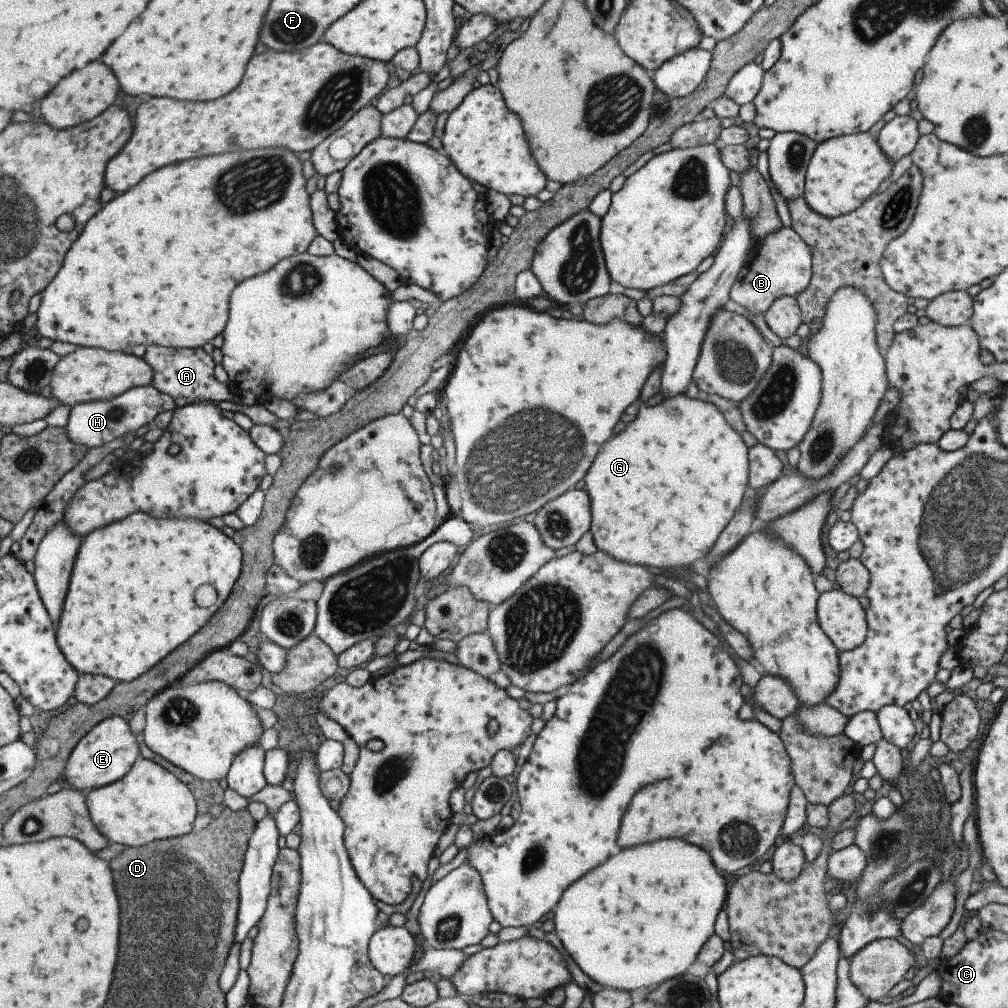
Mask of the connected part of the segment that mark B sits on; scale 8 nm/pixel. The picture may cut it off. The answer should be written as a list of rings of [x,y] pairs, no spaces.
[[[781,225],[777,231],[766,235],[752,250],[753,257],[744,262],[744,266],[738,271],[737,279],[728,293],[728,298],[742,306],[748,313],[763,314],[777,298],[786,295],[794,298],[808,286],[811,277],[812,255],[805,242],[791,228]]]

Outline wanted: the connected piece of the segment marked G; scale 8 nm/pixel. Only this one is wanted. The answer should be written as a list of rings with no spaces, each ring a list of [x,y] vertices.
[[[684,394],[665,399],[655,406],[641,406],[637,418],[625,426],[625,430],[603,444],[591,467],[585,474],[585,490],[590,503],[590,528],[596,551],[602,551],[615,561],[642,568],[688,568],[697,559],[704,558],[715,545],[719,534],[726,528],[735,510],[740,506],[742,499],[749,492],[748,487],[748,448],[743,444],[739,433],[733,431],[723,419],[719,410],[710,403],[699,399],[692,400]]]

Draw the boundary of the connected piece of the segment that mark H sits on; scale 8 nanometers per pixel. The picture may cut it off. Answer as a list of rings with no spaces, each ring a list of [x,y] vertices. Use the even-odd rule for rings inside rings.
[[[150,385],[134,387],[108,400],[88,401],[74,405],[69,410],[64,430],[70,442],[91,449],[133,433],[143,426],[151,426],[157,414],[166,410],[173,411],[174,408],[173,399]]]

